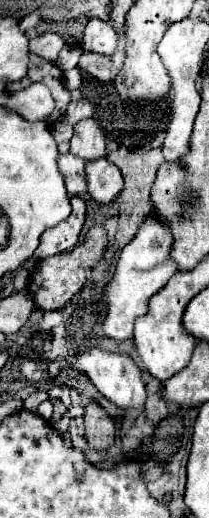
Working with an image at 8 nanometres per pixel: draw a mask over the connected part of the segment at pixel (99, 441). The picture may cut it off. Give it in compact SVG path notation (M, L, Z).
M89 403L85 407L85 437L87 437L87 443L93 447L93 449L107 449L113 445L115 441L115 425L113 425L113 419L101 411L101 405L99 403Z

